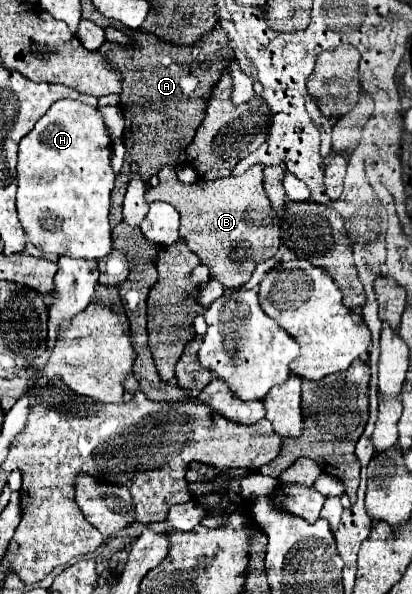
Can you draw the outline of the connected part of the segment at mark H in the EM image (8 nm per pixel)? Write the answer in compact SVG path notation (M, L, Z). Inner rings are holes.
M58 100L36 122L18 150L18 216L28 240L46 254L104 258L112 252L108 222L116 174L110 164L112 138L98 108L78 100Z

